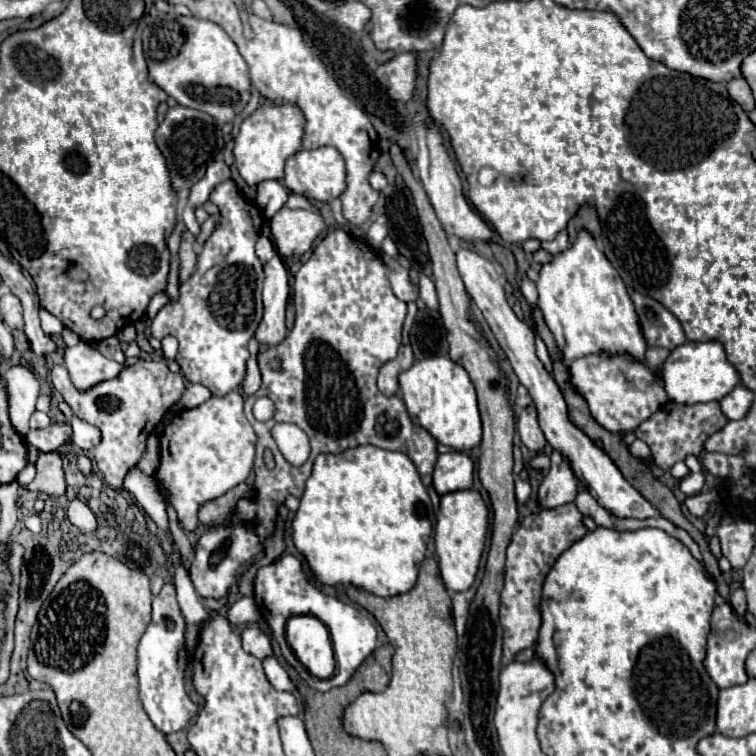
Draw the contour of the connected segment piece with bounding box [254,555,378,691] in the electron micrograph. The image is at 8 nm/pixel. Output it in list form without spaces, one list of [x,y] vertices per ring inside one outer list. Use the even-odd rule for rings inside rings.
[[[284,555],[278,561],[258,569],[256,583],[254,583],[254,599],[256,599],[258,611],[268,621],[284,659],[316,691],[330,691],[332,687],[346,685],[348,679],[352,677],[352,673],[358,669],[358,665],[377,647],[378,633],[374,624],[376,620],[372,614],[368,611],[361,612],[360,608],[362,607],[356,604],[342,602],[335,596],[328,596],[321,590],[318,591],[318,587],[306,579],[300,561],[292,555]],[[292,615],[314,615],[314,617],[320,617],[320,621],[324,625],[328,625],[328,631],[332,633],[332,645],[334,645],[334,657],[336,657],[336,671],[330,679],[318,679],[318,677],[310,675],[304,669],[304,665],[296,659],[292,649],[288,647],[286,637],[284,637],[284,627],[286,627],[288,617],[292,617]]]

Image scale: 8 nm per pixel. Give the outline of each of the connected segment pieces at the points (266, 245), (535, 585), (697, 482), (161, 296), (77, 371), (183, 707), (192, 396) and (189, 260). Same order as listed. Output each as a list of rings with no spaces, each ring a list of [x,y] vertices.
[[[260,235],[258,238],[258,243],[256,243],[256,257],[266,263],[272,255],[275,255],[275,248],[272,247],[272,241],[263,235]]]
[[[566,503],[562,507],[544,509],[540,513],[528,515],[522,519],[518,531],[512,537],[506,559],[506,581],[502,591],[502,607],[500,607],[500,623],[504,629],[504,657],[502,663],[514,661],[514,655],[526,647],[534,647],[538,639],[538,629],[542,625],[540,601],[542,601],[542,585],[556,563],[558,555],[586,535],[588,529],[584,525],[584,515],[578,511],[574,503]]]
[[[690,463],[690,475],[686,475],[682,481],[680,481],[680,491],[686,493],[686,495],[696,495],[702,485],[704,485],[704,473],[702,473],[702,467],[700,463]]]
[[[156,293],[154,297],[152,297],[152,301],[150,301],[150,305],[148,305],[148,311],[146,311],[146,319],[148,321],[152,321],[154,317],[156,317],[156,313],[164,307],[168,303],[168,297],[166,297],[166,293]]]
[[[84,341],[64,349],[64,363],[78,391],[88,391],[106,379],[114,379],[124,369],[124,365],[104,357]]]
[[[166,583],[158,597],[152,603],[152,623],[138,643],[138,677],[140,677],[140,699],[144,709],[162,733],[174,733],[184,729],[190,719],[198,713],[198,707],[190,701],[184,689],[184,669],[186,661],[178,659],[180,649],[184,647],[184,617],[176,601],[176,589],[172,583]]]
[[[188,385],[186,391],[184,391],[184,397],[180,401],[180,405],[174,405],[172,411],[178,411],[180,409],[190,409],[190,407],[198,407],[202,405],[204,401],[208,401],[212,397],[212,393],[204,387],[204,385]]]
[[[184,231],[178,259],[180,259],[180,271],[178,271],[178,285],[188,281],[188,277],[194,273],[196,267],[196,253],[194,253],[194,235],[190,231]]]

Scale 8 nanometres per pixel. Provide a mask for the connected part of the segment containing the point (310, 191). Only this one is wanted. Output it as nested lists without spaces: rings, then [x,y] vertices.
[[[318,147],[312,151],[298,151],[286,161],[286,177],[284,185],[298,195],[304,195],[308,199],[316,201],[332,201],[342,195],[346,189],[346,165],[342,163],[342,155],[334,151],[334,147]]]

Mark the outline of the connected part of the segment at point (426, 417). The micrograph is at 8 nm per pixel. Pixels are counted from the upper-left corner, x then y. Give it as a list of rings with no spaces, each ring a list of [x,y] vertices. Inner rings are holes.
[[[430,357],[416,361],[400,373],[400,391],[414,423],[420,423],[438,443],[456,451],[470,451],[482,439],[482,423],[476,405],[476,391],[464,367],[450,357]]]

